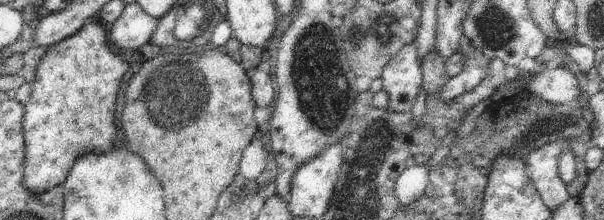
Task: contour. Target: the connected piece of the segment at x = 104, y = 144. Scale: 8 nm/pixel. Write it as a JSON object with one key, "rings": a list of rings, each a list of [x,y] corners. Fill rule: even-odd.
{"rings":[[[88,22],[73,36],[48,47],[38,64],[32,93],[24,105],[22,127],[24,132],[25,158],[22,185],[34,195],[42,195],[66,181],[69,171],[83,154],[105,154],[113,148],[115,126],[115,96],[117,86],[129,64],[109,49],[108,28],[99,22]]]}

